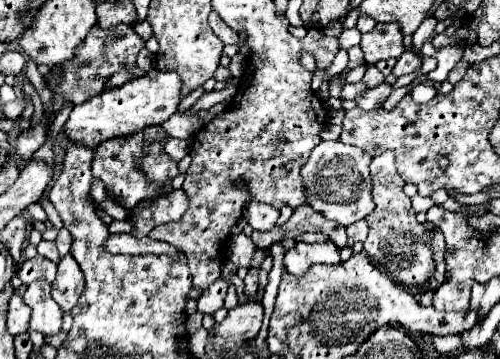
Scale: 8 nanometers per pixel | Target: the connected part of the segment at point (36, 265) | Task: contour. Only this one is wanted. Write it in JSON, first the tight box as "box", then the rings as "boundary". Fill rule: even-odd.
{"box":[18,256,56,286],"boundary":[[[34,256],[32,260],[26,260],[20,270],[18,270],[18,278],[28,286],[30,282],[34,280],[48,280],[48,282],[54,282],[56,278],[56,262],[48,260],[48,258],[42,258],[42,256]]]}

